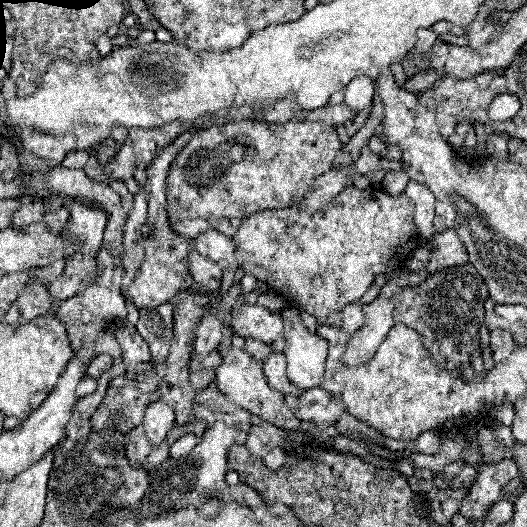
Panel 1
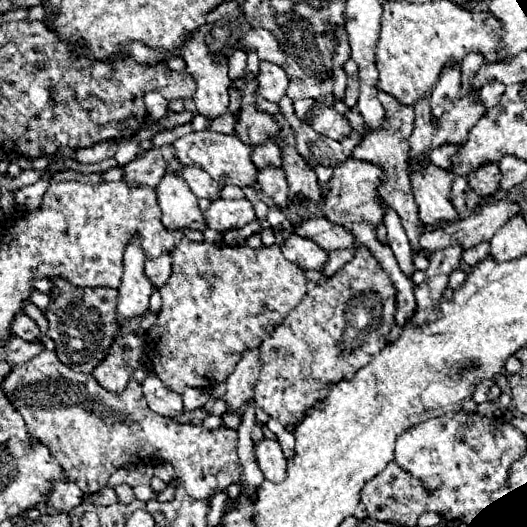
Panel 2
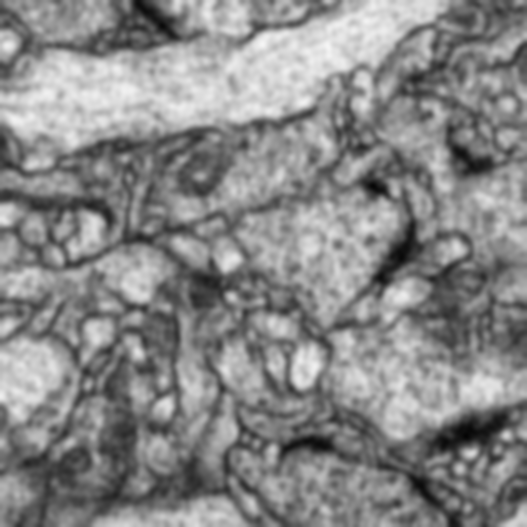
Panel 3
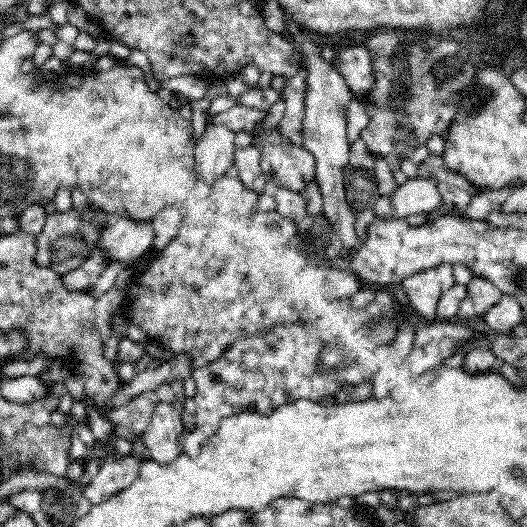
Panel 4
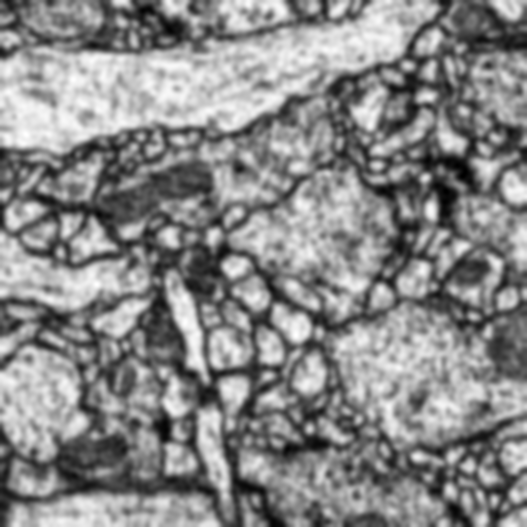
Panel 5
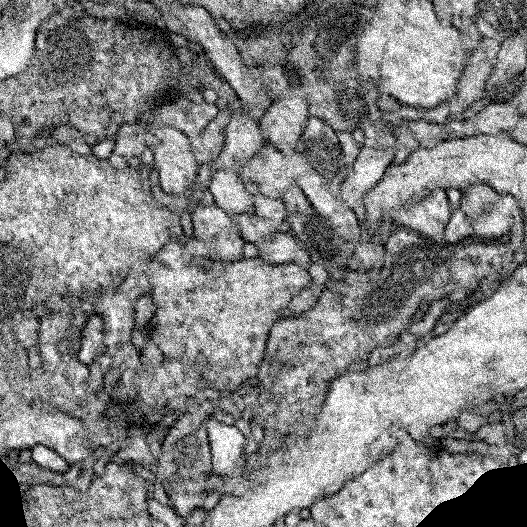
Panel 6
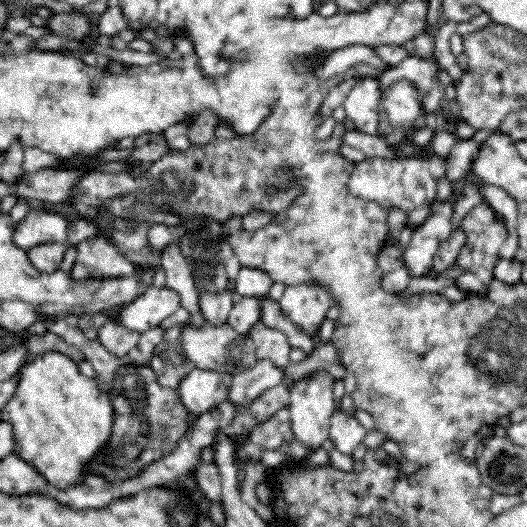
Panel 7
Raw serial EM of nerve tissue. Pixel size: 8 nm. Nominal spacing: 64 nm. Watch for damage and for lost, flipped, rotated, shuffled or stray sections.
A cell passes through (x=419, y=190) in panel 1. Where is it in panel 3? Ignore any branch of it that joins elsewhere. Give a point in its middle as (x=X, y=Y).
(x=422, y=207)

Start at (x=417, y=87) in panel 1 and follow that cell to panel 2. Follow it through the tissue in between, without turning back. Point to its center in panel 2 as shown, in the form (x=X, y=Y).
(x=220, y=500)

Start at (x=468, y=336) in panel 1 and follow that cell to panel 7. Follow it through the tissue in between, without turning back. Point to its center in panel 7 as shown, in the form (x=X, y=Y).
(x=486, y=235)

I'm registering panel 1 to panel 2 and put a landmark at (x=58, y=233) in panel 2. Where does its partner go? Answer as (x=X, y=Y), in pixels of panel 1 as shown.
(x=423, y=397)

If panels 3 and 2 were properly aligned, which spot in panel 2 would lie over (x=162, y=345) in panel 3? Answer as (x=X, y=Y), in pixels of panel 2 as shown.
(x=307, y=141)

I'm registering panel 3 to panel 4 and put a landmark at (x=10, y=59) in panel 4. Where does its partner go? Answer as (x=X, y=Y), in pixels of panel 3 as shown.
(x=513, y=457)

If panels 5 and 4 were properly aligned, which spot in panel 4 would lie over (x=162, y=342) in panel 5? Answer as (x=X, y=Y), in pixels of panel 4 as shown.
(x=359, y=182)

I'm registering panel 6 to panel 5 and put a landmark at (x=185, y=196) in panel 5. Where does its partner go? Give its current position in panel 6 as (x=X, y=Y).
(x=362, y=296)

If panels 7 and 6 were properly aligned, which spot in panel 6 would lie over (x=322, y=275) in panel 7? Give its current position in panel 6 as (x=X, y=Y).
(x=214, y=280)

